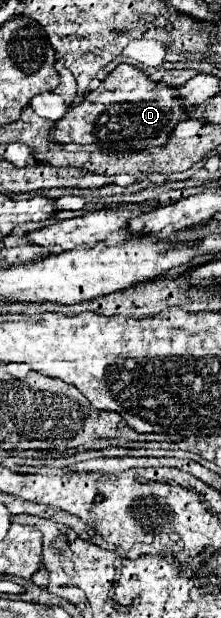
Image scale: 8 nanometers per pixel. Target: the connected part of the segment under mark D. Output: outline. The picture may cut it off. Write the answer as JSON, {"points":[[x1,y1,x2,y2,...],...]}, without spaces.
{"points":[[121,63,97,87,87,93,83,103,71,107,61,121,55,123,51,139,57,143,97,145,103,151,145,151,167,143,177,123,185,121,187,109,177,103,179,91,165,83,155,83,141,69]]}

